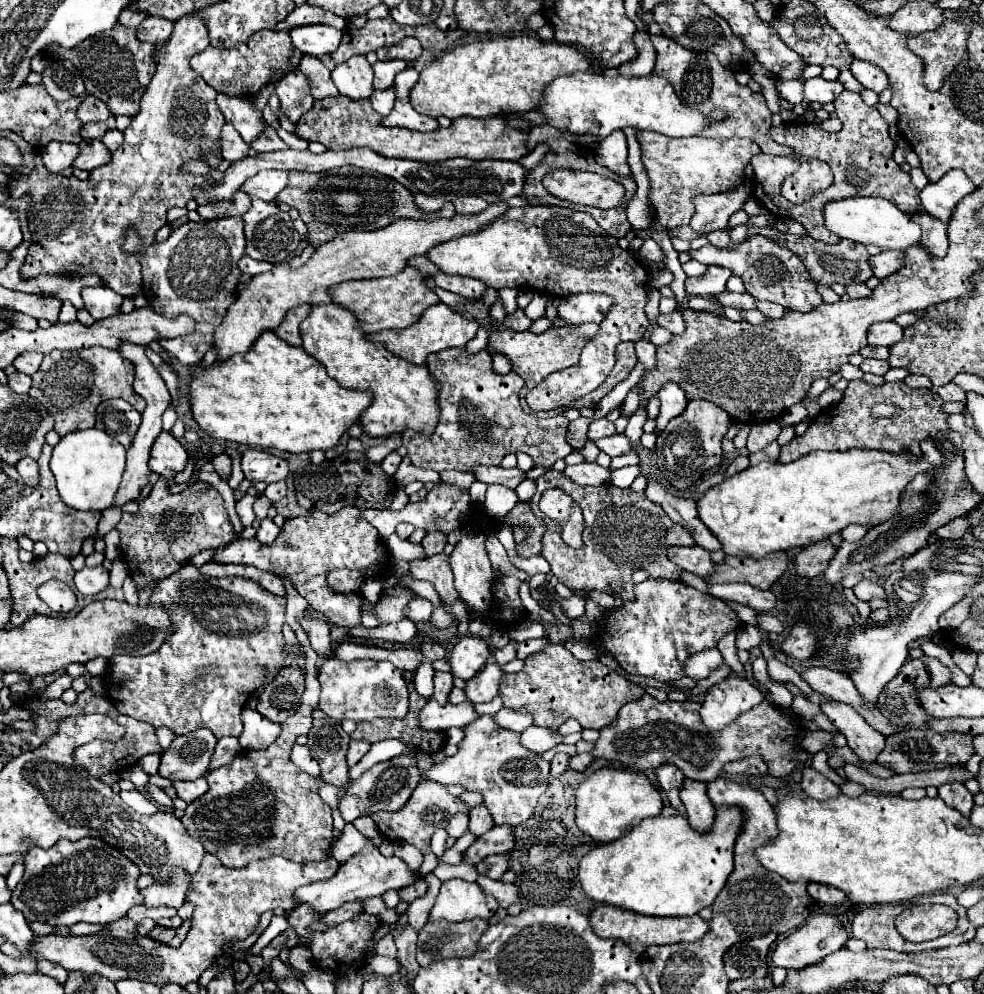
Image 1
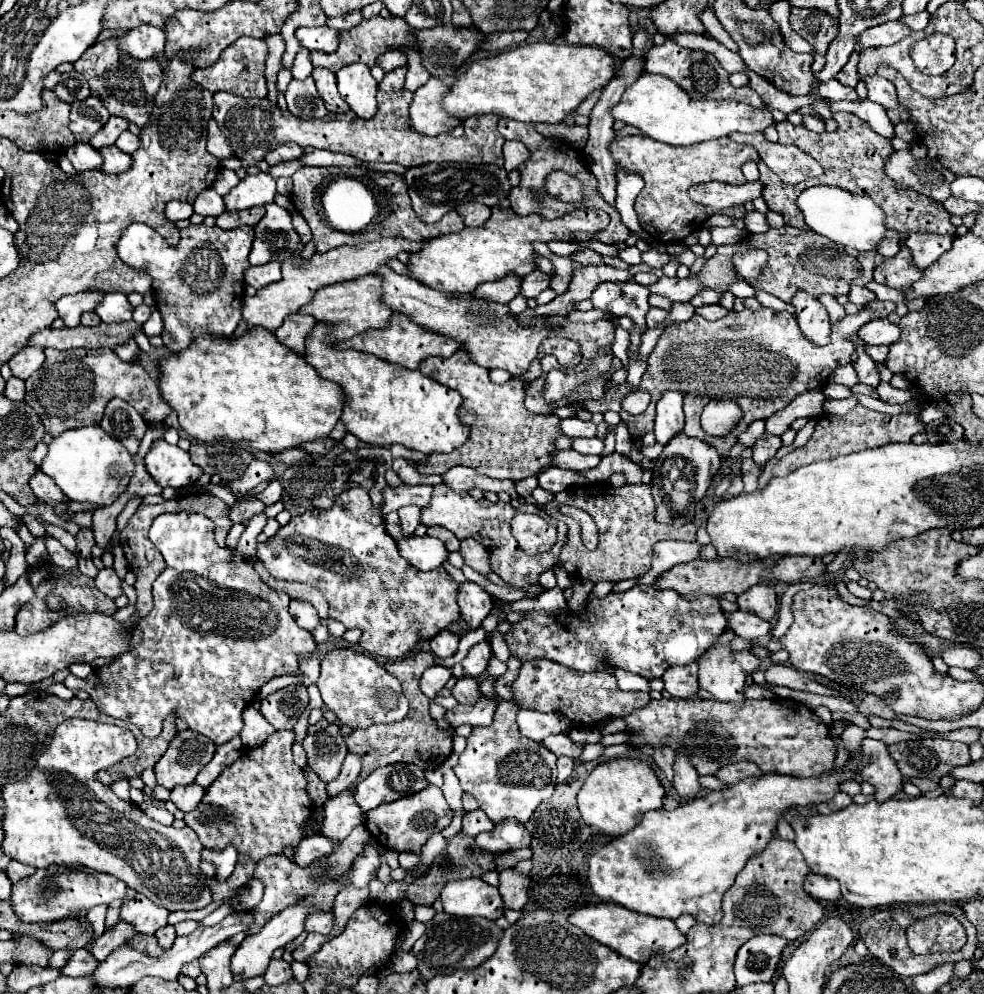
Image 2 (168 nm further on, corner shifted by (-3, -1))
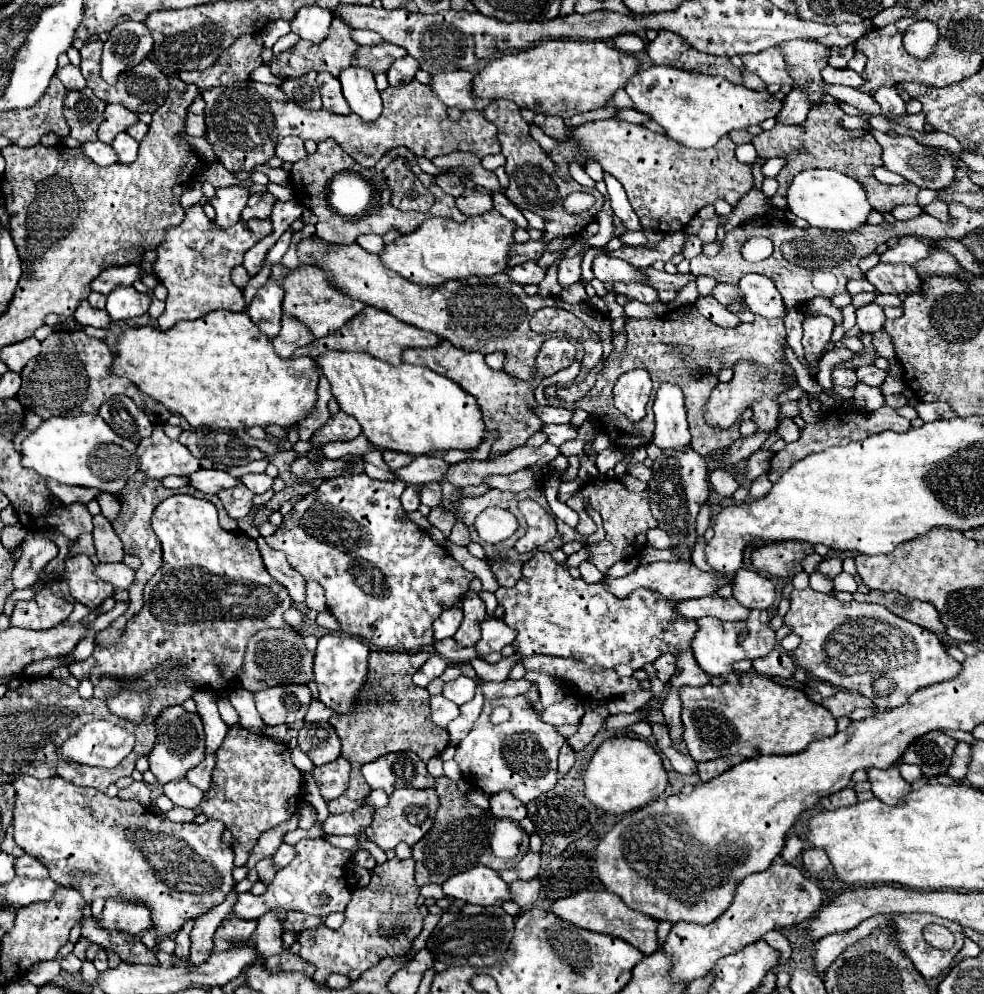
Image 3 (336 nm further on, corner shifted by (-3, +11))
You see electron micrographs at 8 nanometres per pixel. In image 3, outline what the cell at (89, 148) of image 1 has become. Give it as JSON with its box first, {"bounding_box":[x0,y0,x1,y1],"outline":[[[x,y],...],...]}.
{"bounding_box":[111,132,139,164],"outline":[[[121,132],[121,134],[113,140],[111,148],[117,152],[119,162],[123,162],[123,164],[131,164],[131,162],[137,158],[137,148],[139,148],[139,142],[137,142],[137,140],[133,140],[129,134]]]}

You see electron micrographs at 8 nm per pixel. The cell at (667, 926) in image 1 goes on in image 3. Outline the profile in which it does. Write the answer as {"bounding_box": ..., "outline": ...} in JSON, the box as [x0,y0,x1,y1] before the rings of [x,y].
{"bounding_box":[551,890,659,956],"outline":[[[607,890],[579,892],[575,896],[561,898],[551,906],[551,912],[565,918],[567,922],[573,922],[575,926],[581,926],[581,928],[587,928],[587,930],[593,930],[599,934],[609,934],[609,936],[621,938],[621,940],[633,944],[645,956],[657,952],[657,948],[659,948],[659,938],[657,938],[659,922],[647,914],[641,914],[633,908],[627,908],[627,904],[623,904],[623,900],[617,894],[611,894]]]}

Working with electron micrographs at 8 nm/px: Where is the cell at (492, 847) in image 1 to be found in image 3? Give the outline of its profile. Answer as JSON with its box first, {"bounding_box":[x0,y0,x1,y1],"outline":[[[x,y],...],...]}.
{"bounding_box":[491,792,527,822],"outline":[[[509,792],[491,796],[491,812],[495,818],[509,818],[515,822],[521,822],[527,816],[525,804],[521,804],[515,796],[509,796]]]}

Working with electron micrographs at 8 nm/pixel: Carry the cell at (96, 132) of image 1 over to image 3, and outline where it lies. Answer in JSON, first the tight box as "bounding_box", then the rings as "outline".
{"bounding_box":[99,104,137,144],"outline":[[[107,104],[105,108],[105,120],[99,126],[99,140],[105,144],[111,144],[113,138],[123,132],[129,124],[137,122],[137,114],[133,114],[131,110],[123,108],[121,104]]]}

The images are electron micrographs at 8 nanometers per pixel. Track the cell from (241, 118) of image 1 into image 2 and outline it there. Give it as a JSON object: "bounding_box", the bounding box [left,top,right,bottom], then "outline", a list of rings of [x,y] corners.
{"bounding_box":[213,90,503,168],"outline":[[[399,90],[393,94],[387,92],[377,92],[377,102],[379,102],[379,112],[375,114],[373,120],[361,120],[353,112],[347,114],[327,114],[321,120],[301,120],[295,118],[291,112],[283,112],[279,106],[273,106],[267,98],[241,98],[233,96],[227,92],[217,92],[215,96],[215,106],[213,106],[213,118],[217,120],[217,126],[221,132],[225,132],[225,138],[229,140],[229,146],[233,148],[233,156],[243,162],[243,168],[255,166],[265,158],[265,154],[281,144],[295,142],[301,148],[319,148],[319,150],[329,150],[329,152],[341,152],[355,156],[357,160],[363,162],[397,162],[403,166],[423,166],[429,162],[469,162],[469,164],[497,164],[503,166],[503,136],[497,130],[497,120],[499,116],[485,114],[485,116],[471,116],[465,120],[465,136],[455,138],[451,134],[439,134],[439,136],[421,136],[413,128],[409,128],[409,104],[413,100],[413,92],[409,90]]]}

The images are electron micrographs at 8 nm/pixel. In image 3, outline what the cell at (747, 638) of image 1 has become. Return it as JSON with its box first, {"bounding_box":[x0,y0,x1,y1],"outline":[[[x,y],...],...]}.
{"bounding_box":[785,586,961,710],"outline":[[[811,586],[803,590],[793,588],[791,608],[785,614],[785,626],[789,626],[791,632],[801,638],[801,644],[793,652],[793,658],[801,668],[837,688],[847,688],[867,696],[879,710],[903,706],[917,690],[931,684],[949,682],[961,674],[961,664],[945,652],[945,646],[933,632],[895,616],[881,604],[859,604],[855,600],[839,602],[833,594],[815,592]]]}

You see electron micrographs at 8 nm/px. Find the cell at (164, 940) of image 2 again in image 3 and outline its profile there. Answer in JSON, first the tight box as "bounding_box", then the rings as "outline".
{"bounding_box":[173,930,189,958],"outline":[[[179,930],[175,936],[173,936],[173,940],[175,940],[175,956],[179,956],[179,958],[187,958],[189,956],[189,934],[187,932],[183,932],[183,930]]]}

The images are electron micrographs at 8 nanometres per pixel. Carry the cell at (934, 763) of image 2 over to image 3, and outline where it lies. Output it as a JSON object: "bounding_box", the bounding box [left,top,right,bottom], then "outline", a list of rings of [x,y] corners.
{"bounding_box":[901,730,957,778],"outline":[[[941,730],[927,732],[927,734],[919,736],[905,750],[905,754],[901,756],[901,762],[921,766],[923,776],[927,776],[927,778],[945,774],[951,764],[955,746],[957,746],[957,740],[949,738],[945,732],[941,732]]]}

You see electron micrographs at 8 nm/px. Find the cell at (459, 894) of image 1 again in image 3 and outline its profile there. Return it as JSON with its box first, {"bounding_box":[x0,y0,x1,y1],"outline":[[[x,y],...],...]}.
{"bounding_box":[443,864,509,906],"outline":[[[483,864],[451,876],[443,884],[443,892],[461,902],[479,906],[501,906],[505,900],[509,900],[509,886],[495,870]]]}

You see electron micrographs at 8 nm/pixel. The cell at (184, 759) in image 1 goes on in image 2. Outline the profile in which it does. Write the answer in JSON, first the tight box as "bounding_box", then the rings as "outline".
{"bounding_box":[155,730,215,790],"outline":[[[181,730],[169,742],[167,752],[155,764],[157,784],[173,790],[177,784],[187,786],[195,782],[197,772],[213,758],[215,744],[193,730]]]}

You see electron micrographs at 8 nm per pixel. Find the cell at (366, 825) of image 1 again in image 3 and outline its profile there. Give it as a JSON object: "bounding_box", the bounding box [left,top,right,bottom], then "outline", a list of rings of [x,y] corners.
{"bounding_box":[233,838,353,920],"outline":[[[323,838],[301,840],[297,844],[295,860],[277,872],[273,882],[267,886],[267,892],[263,896],[253,896],[251,892],[239,894],[237,904],[233,906],[233,912],[241,920],[259,920],[271,908],[301,910],[301,912],[309,912],[321,918],[325,918],[331,912],[345,912],[345,906],[349,904],[351,892],[353,892],[349,884],[347,868],[349,868],[347,850],[331,846],[331,842]]]}

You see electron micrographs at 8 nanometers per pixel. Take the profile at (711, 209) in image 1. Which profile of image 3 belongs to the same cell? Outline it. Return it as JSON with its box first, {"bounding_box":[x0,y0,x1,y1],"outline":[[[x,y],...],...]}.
{"bounding_box":[761,158,785,178],"outline":[[[773,158],[773,160],[767,160],[767,162],[761,166],[761,172],[763,172],[765,178],[775,178],[783,166],[785,166],[785,160]]]}

